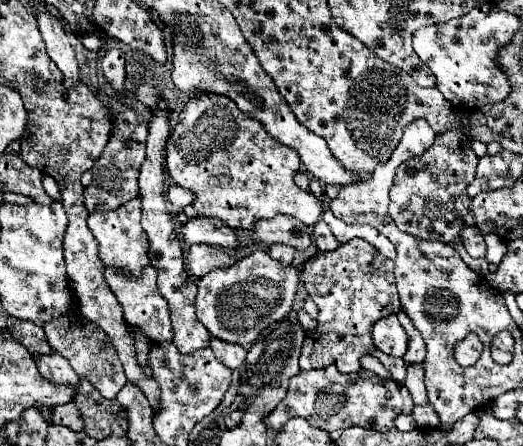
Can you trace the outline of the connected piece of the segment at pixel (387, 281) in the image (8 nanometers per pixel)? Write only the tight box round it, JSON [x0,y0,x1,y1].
[299,238,399,374]

